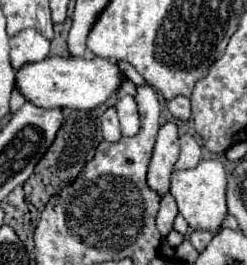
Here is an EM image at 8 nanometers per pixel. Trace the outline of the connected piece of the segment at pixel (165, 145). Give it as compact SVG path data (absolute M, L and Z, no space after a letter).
M166 122L158 132L154 156L148 168L148 186L154 188L160 196L164 196L170 190L170 176L178 160L178 154L178 126L176 122Z

